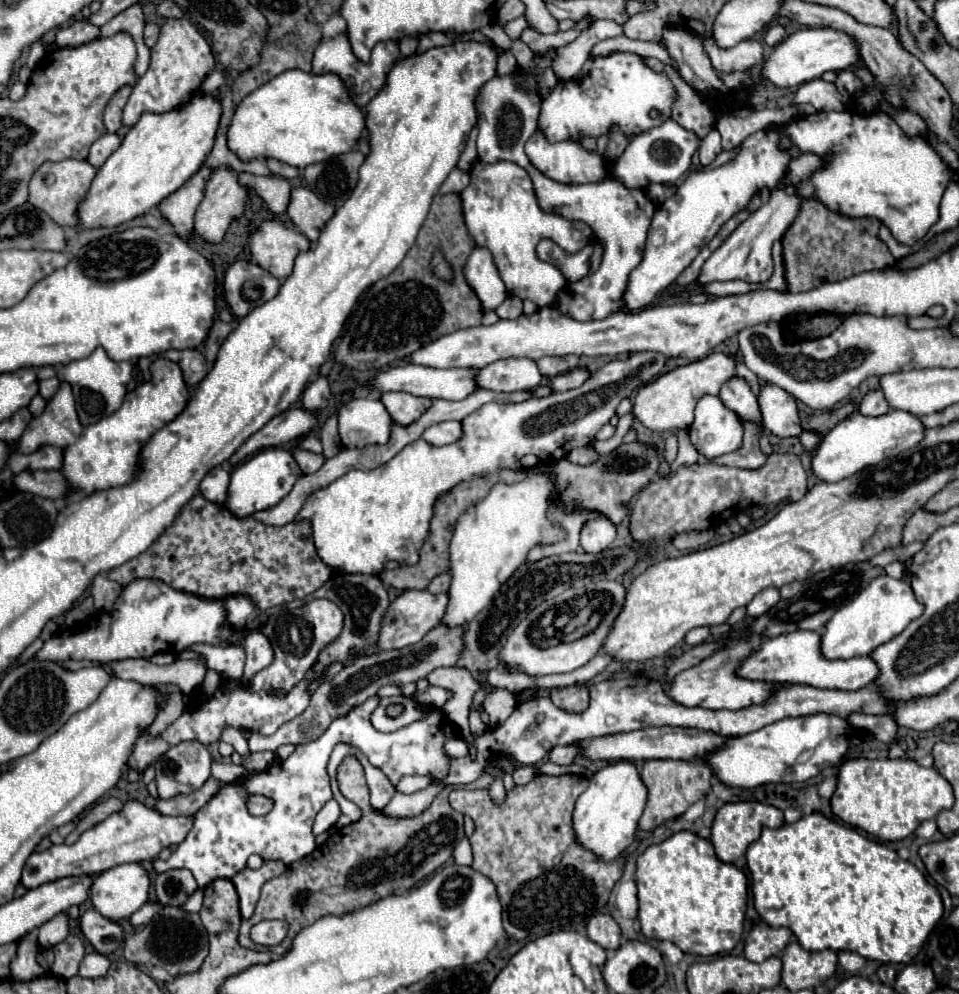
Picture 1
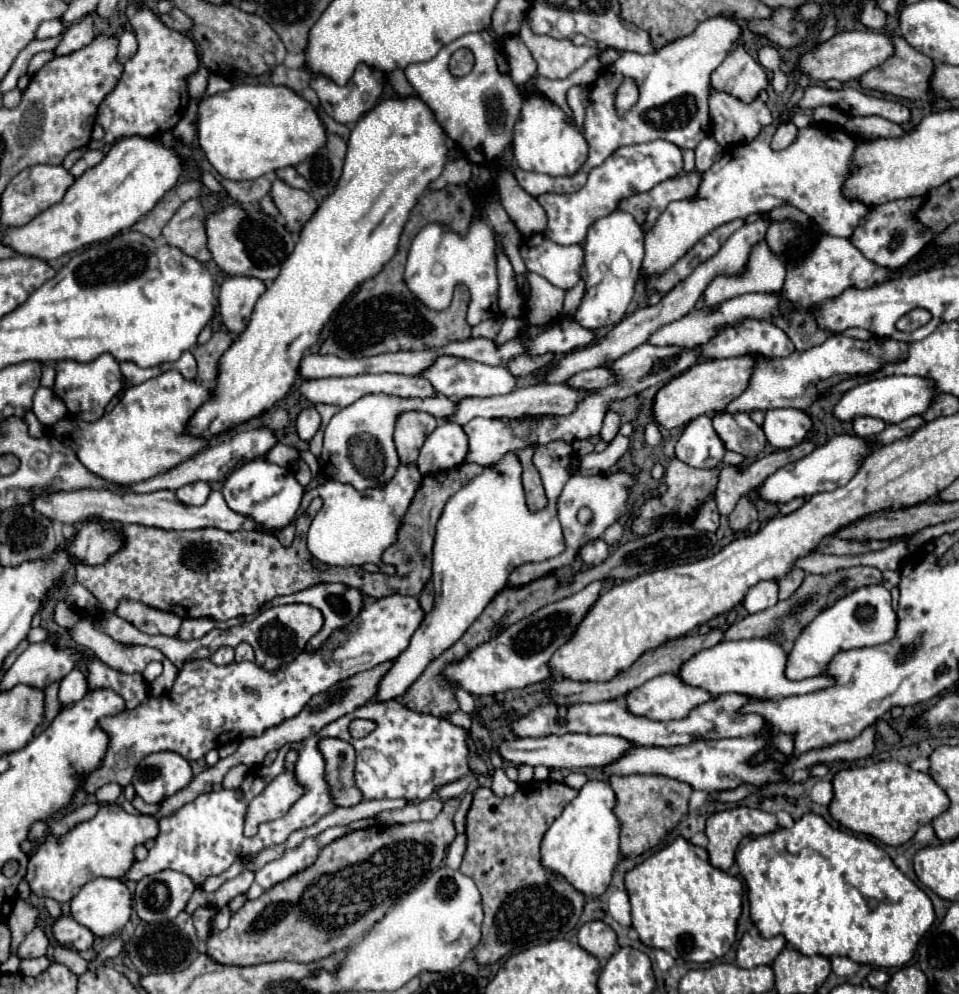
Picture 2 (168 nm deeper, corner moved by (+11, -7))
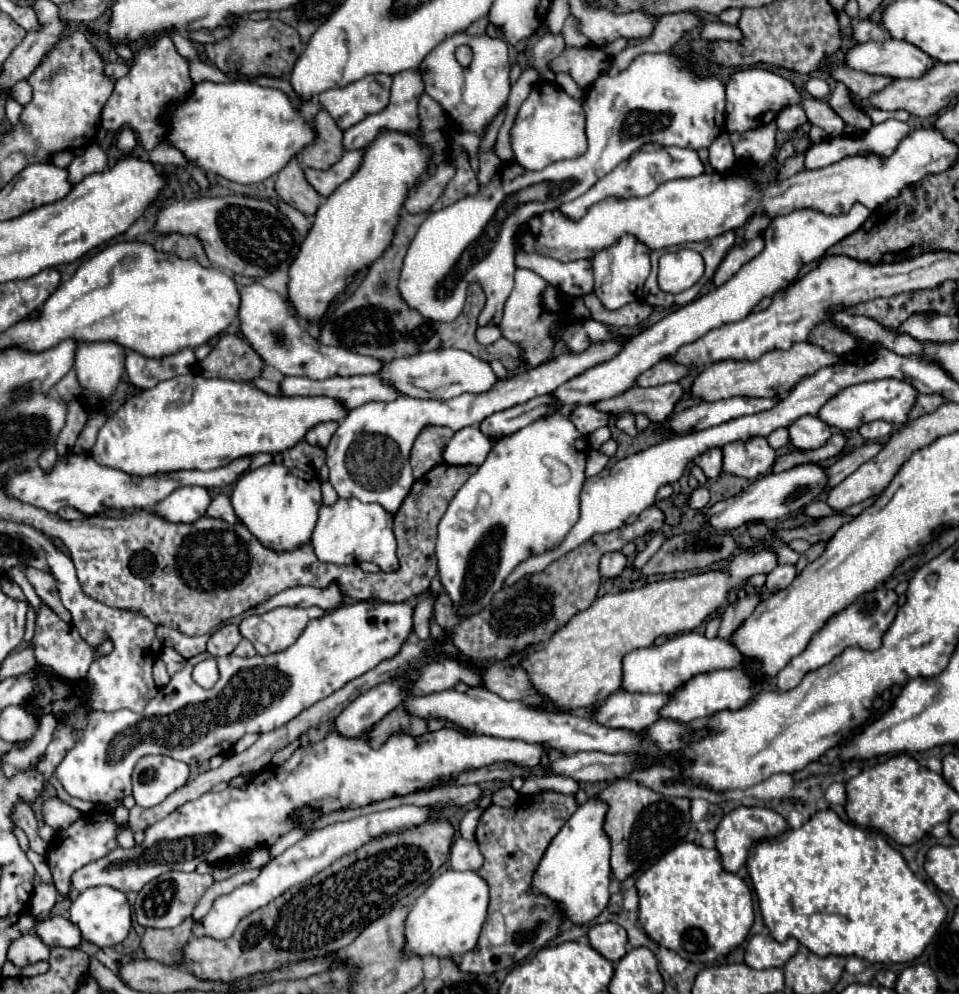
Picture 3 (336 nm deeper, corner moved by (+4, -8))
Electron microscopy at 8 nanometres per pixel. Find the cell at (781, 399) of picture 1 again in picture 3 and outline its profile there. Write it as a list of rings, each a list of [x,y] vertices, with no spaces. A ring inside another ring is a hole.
[[[808,414],[788,426],[788,436],[798,450],[812,450],[826,444],[826,440],[832,436],[832,430],[818,416]]]

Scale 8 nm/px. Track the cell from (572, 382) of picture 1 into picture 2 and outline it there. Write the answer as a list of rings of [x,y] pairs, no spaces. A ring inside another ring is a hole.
[[[597,367],[591,371],[577,373],[567,383],[575,389],[603,389],[615,381],[617,381],[617,375],[615,375],[615,371],[611,371],[611,367]]]

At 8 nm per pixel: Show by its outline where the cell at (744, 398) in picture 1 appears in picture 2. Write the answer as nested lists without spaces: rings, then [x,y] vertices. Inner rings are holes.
[[[715,413],[713,415],[713,427],[723,441],[725,449],[741,453],[747,459],[757,457],[765,449],[765,435],[759,425],[751,421],[745,413]]]

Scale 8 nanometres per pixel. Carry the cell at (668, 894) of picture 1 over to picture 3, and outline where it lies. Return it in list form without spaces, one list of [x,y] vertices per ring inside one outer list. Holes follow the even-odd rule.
[[[682,842],[652,864],[638,880],[638,920],[646,934],[678,952],[688,962],[712,962],[746,940],[754,922],[752,892],[746,882],[720,866],[720,854],[692,842]]]

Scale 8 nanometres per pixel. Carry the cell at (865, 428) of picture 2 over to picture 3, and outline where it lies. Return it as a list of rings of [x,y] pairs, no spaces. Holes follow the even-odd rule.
[[[874,420],[868,424],[862,424],[862,428],[858,428],[858,432],[862,434],[864,440],[878,440],[878,438],[886,438],[892,434],[892,426],[884,420]]]

